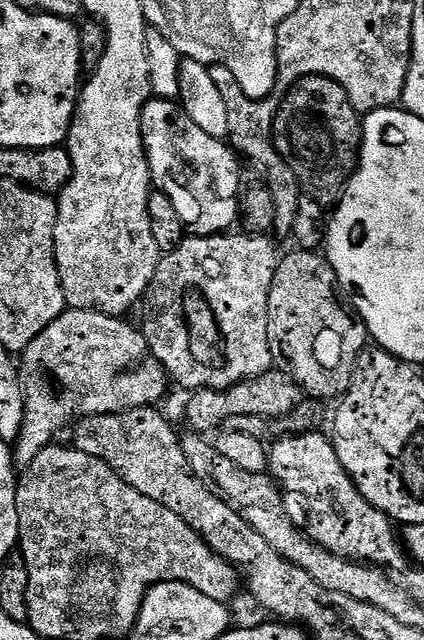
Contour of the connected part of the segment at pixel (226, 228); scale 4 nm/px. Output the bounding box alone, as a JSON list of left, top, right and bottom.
[141,99,241,236]

